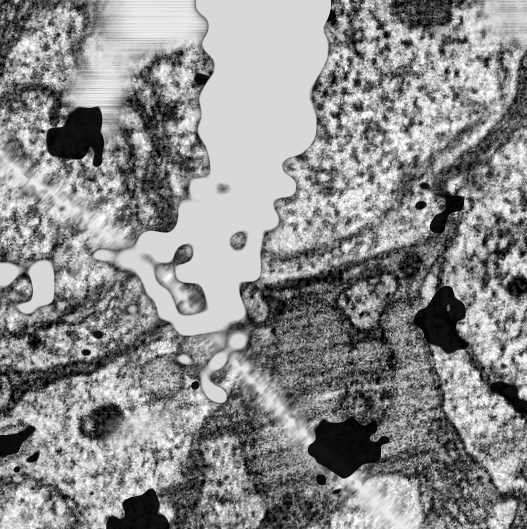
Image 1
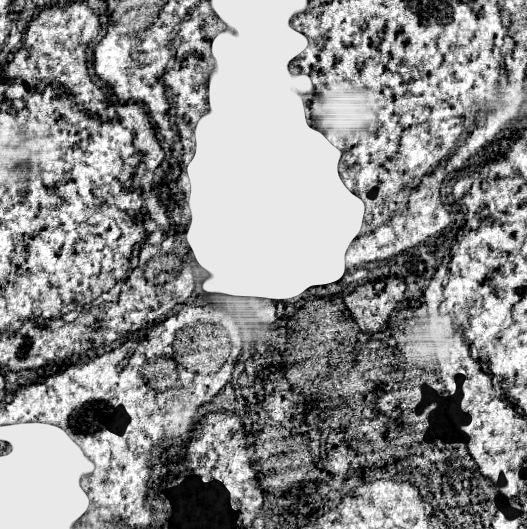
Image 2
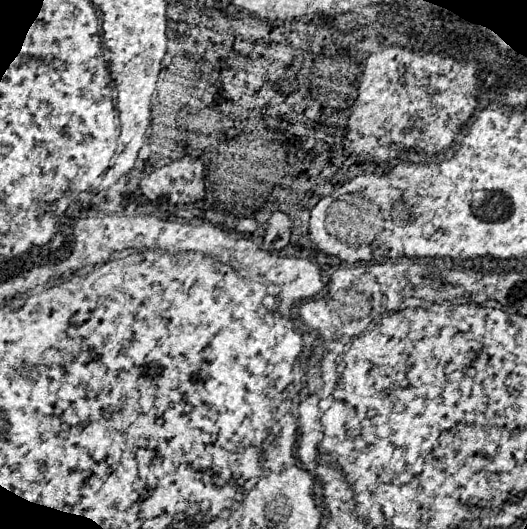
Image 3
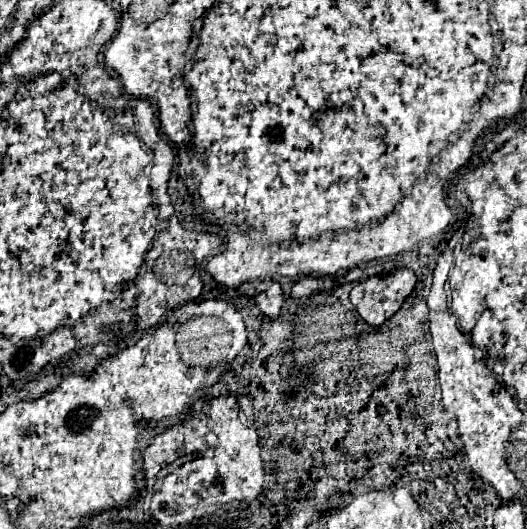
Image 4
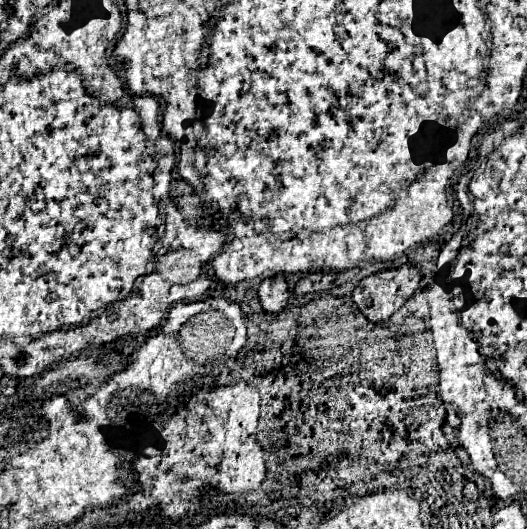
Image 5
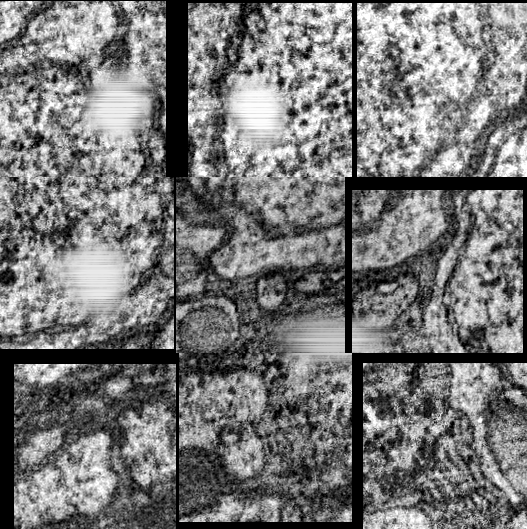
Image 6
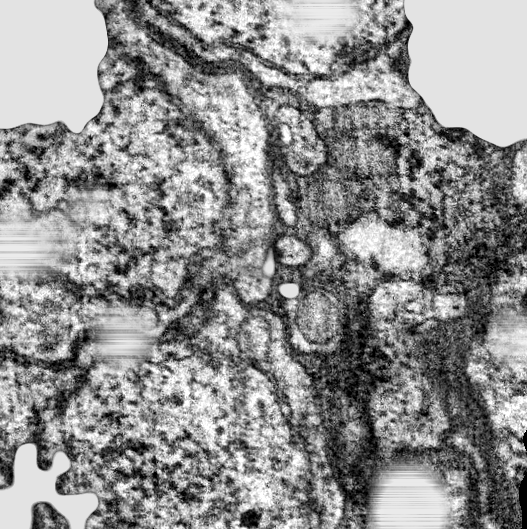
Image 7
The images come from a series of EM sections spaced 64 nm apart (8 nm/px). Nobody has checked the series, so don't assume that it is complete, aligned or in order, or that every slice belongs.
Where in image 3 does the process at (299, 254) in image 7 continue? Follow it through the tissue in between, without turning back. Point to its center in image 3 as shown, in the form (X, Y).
(277, 235)

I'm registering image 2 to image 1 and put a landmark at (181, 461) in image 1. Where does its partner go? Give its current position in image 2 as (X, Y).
(176, 456)

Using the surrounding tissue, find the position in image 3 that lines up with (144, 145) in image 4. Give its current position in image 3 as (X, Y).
(317, 425)

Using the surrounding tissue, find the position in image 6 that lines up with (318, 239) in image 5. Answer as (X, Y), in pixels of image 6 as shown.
(312, 239)

